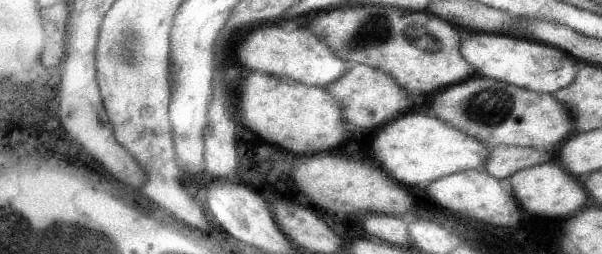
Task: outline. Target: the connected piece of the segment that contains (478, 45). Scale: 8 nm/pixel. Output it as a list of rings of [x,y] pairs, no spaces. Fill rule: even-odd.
[[[466,31],[466,35],[459,43],[460,55],[482,77],[544,93],[560,89],[575,78],[574,61],[565,51],[547,43],[494,32]]]

